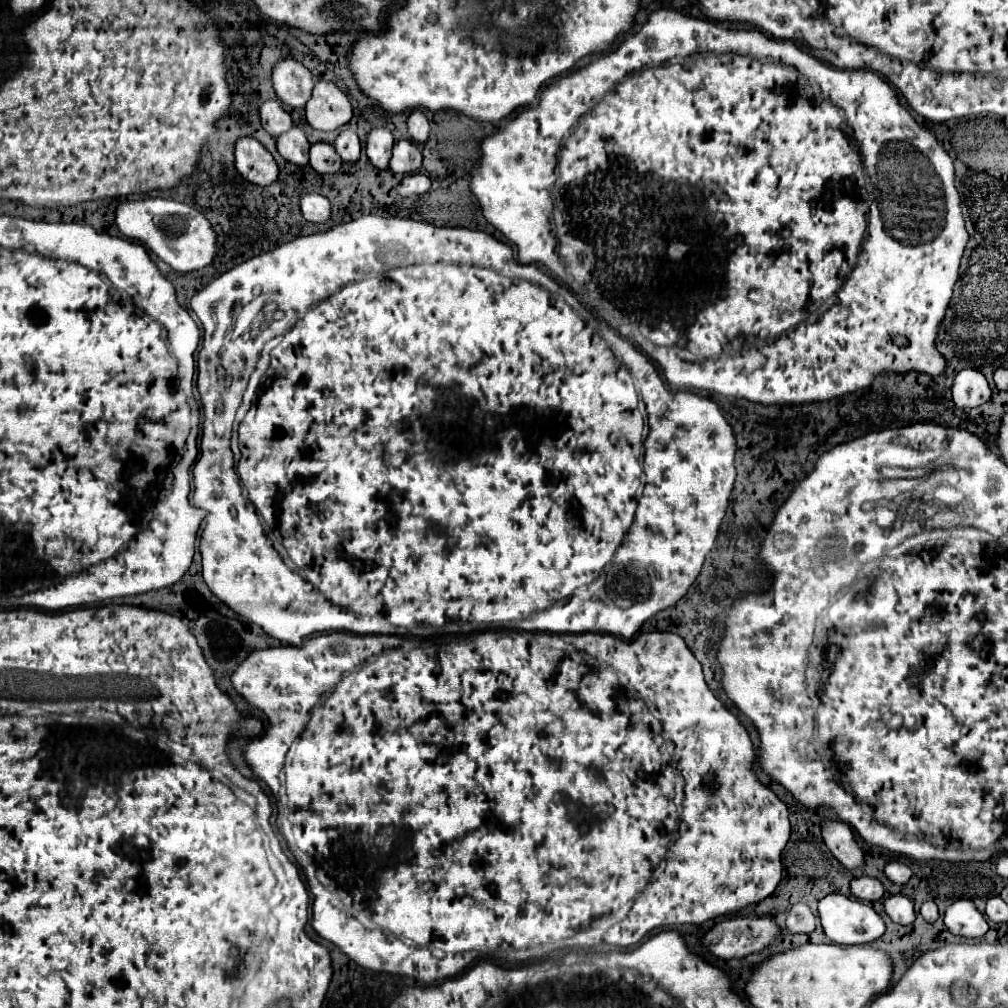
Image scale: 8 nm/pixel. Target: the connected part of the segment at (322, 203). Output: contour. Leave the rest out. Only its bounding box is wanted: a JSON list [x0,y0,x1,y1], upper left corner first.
[300,193,332,225]

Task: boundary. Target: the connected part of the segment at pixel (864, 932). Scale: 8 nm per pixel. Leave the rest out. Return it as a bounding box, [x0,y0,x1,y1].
[818,893,886,945]

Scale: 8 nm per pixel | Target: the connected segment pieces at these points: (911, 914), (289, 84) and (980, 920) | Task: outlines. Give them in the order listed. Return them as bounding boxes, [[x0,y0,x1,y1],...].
[[884,895,916,925],[272,59,314,109],[944,901,988,937]]

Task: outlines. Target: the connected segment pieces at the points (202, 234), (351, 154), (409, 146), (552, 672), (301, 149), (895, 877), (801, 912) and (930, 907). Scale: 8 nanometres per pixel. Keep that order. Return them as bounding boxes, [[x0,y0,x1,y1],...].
[[116,197,218,273],[334,129,362,163],[390,139,422,175],[232,631,790,983],[276,127,310,167],[884,861,912,885],[786,905,816,935],[920,901,938,923]]

